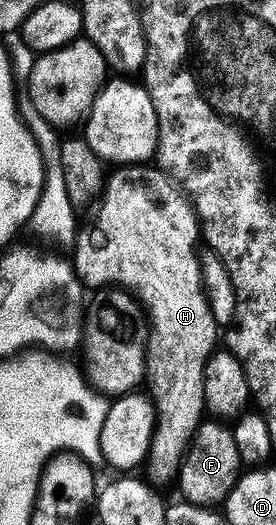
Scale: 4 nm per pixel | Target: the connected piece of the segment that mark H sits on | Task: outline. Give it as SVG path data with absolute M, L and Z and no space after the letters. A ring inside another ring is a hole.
M139 163L137 165L123 165L115 168L105 178L105 192L100 198L100 204L97 206L98 210L98 229L102 232L102 246L98 249L98 254L85 253L84 250L75 248L73 250L74 257L72 256L72 264L77 272L79 281L86 283L91 281L92 284L98 285L94 287L114 287L121 286L121 288L129 291L140 302L141 308L144 310L145 316L148 318L148 336L146 339L146 376L144 378L145 388L148 390L148 396L154 403L154 434L150 440L150 450L146 453L146 460L144 462L144 470L148 476L149 484L154 487L158 485L166 485L175 480L178 476L178 472L182 469L182 461L186 458L186 451L190 447L190 440L194 438L194 432L198 430L198 426L202 424L204 420L204 414L206 413L206 400L204 399L204 367L206 361L210 358L211 353L215 352L217 343L220 341L220 326L214 322L214 316L212 311L208 307L208 299L206 293L202 289L202 267L200 264L200 222L197 213L194 211L193 205L190 204L185 193L175 182L171 181L161 168L153 167L146 163Z

